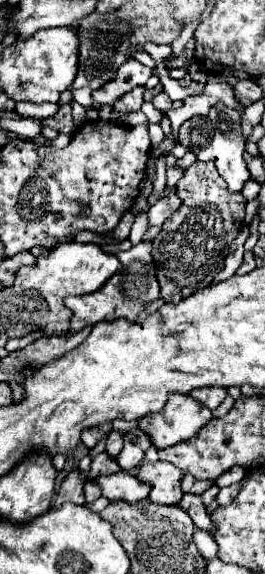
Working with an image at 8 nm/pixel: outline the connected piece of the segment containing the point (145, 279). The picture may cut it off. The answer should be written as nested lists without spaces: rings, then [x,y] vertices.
[[[142,241],[138,245],[134,245],[130,251],[118,253],[118,257],[134,257],[132,263],[124,265],[114,277],[110,277],[110,281],[106,281],[106,285],[90,295],[80,295],[80,297],[66,297],[64,305],[72,311],[70,319],[82,319],[78,321],[78,329],[88,325],[88,319],[92,319],[90,323],[100,323],[100,321],[116,321],[116,319],[126,319],[130,323],[138,321],[138,315],[142,311],[146,311],[146,305],[150,305],[152,301],[156,301],[160,297],[160,285],[156,281],[156,273],[154,273],[154,261],[152,261],[152,243]]]

